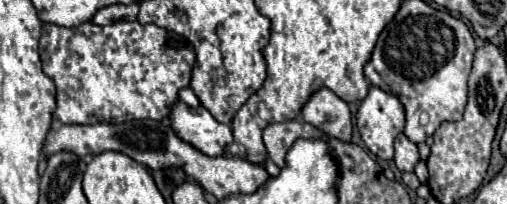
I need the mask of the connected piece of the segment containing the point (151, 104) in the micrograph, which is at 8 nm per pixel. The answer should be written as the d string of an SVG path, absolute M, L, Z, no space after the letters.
M92 21L78 27L60 27L46 23L40 37L40 61L44 73L56 83L56 111L54 119L60 123L90 125L103 121L124 123L128 119L162 121L170 115L170 107L178 103L178 91L190 85L194 51L190 45L180 49L168 41L168 31L158 25L140 25L138 21L114 21L112 25L92 25Z

